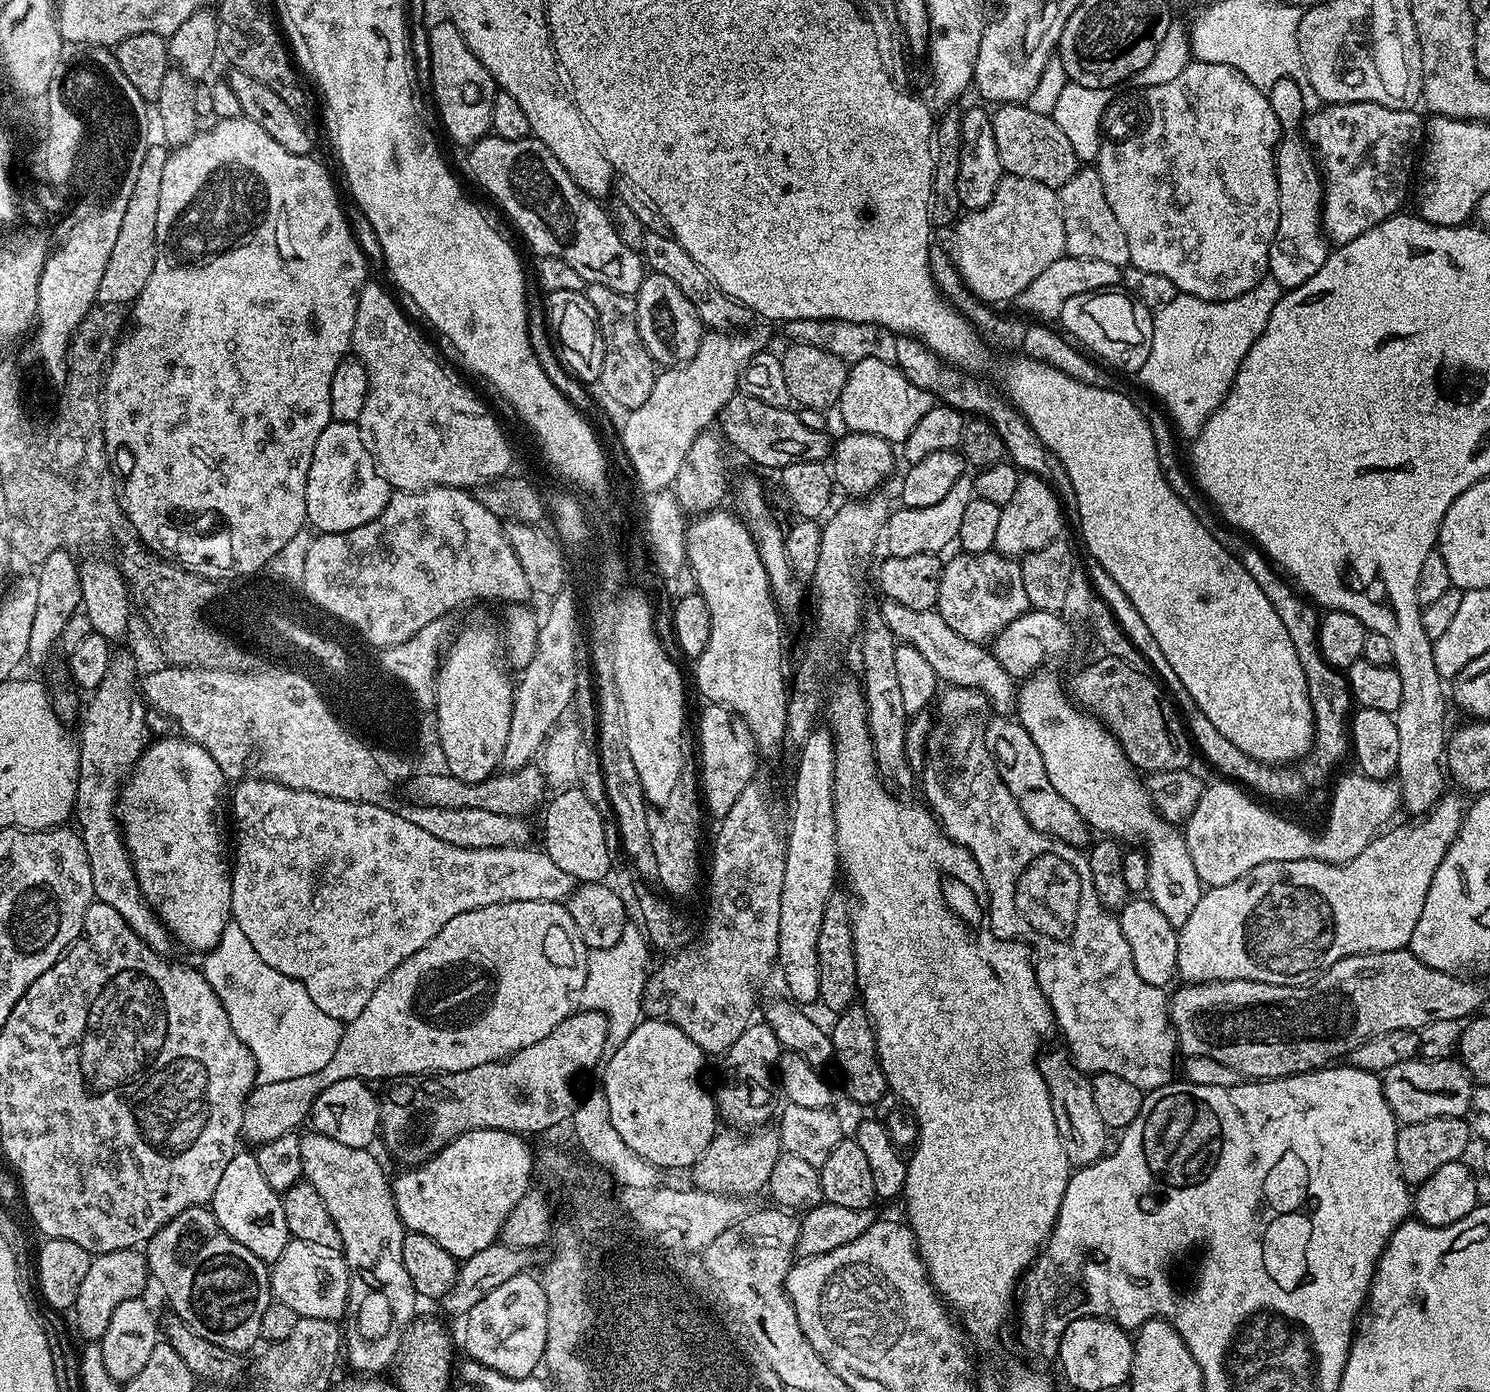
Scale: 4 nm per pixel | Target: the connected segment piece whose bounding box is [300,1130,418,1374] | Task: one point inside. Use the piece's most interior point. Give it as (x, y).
(382, 1301)

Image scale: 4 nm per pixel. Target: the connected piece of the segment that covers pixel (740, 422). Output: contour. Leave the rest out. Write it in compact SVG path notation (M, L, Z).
M737 394L721 410L719 424L719 431L729 445L732 443L746 459L764 468L779 470L794 462L824 462L832 455L833 437L828 437L827 431L819 432L802 426L791 407L766 406L766 402L758 402L758 398Z

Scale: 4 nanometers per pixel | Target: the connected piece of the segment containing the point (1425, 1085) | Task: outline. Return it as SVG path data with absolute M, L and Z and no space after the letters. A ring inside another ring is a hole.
M1417 1058L1398 1062L1382 1073L1384 1097L1400 1124L1426 1122L1430 1118L1469 1115L1474 1081L1459 1059L1426 1060Z

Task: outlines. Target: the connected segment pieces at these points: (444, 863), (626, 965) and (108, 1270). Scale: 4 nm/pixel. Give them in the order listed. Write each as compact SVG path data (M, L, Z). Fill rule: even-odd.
M245 778L235 785L230 792L230 820L234 825L234 863L232 864L232 920L242 926L242 934L250 938L250 946L258 950L258 958L266 962L266 966L274 966L274 970L282 970L290 978L302 982L316 1003L330 1018L347 1022L362 1014L366 1002L370 1002L370 994L378 990L378 986L414 950L422 950L450 918L458 918L458 914L466 914L466 910L478 910L482 906L494 906L498 902L530 902L545 900L546 902L567 901L576 888L578 881L566 870L561 870L548 855L539 847L533 846L502 846L501 848L463 848L450 846L450 842L442 842L442 838L434 838L434 834L426 834L422 826L414 826L414 822L406 822L392 808L383 808L377 804L359 804L349 800L330 798L326 794L314 794L310 790L294 790L290 786L282 786L273 780Z
M628 922L621 940L609 949L594 949L588 953L586 982L580 991L579 1003L585 1009L601 1012L608 1020L608 1048L615 1050L630 1038L641 1022L644 1011L644 987L650 975L649 943L635 923Z
M119 1248L101 1256L92 1256L90 1270L86 1270L82 1286L78 1286L78 1298L74 1305L76 1328L80 1331L81 1341L100 1341L106 1334L106 1326L110 1326L110 1317L114 1310L118 1310L122 1302L143 1297L147 1284L150 1284L150 1273L148 1258L143 1251L136 1248Z

